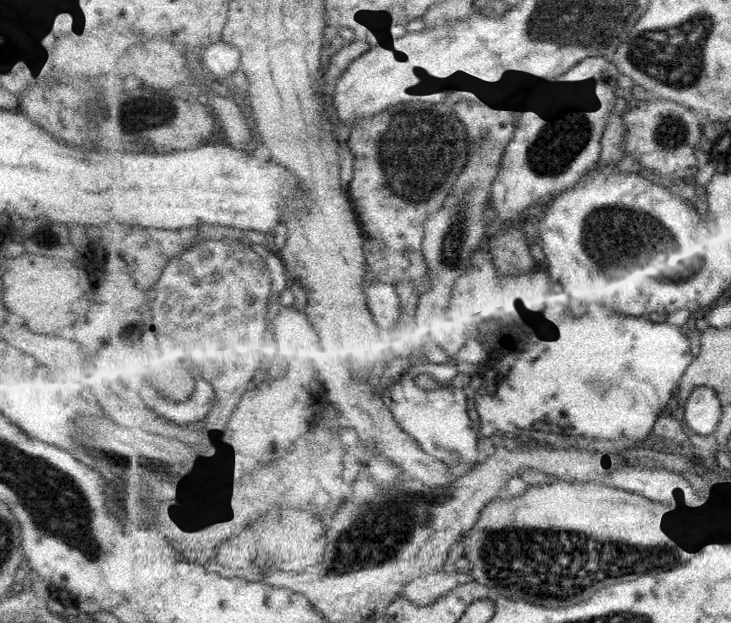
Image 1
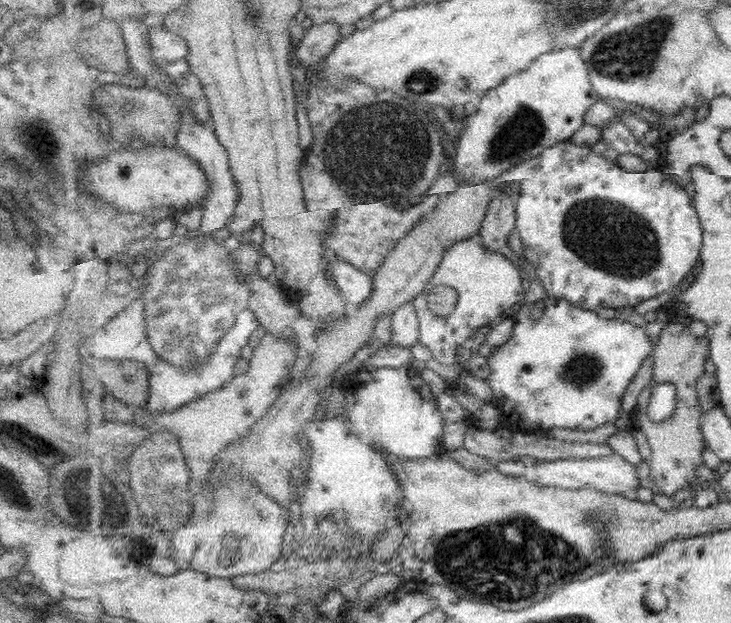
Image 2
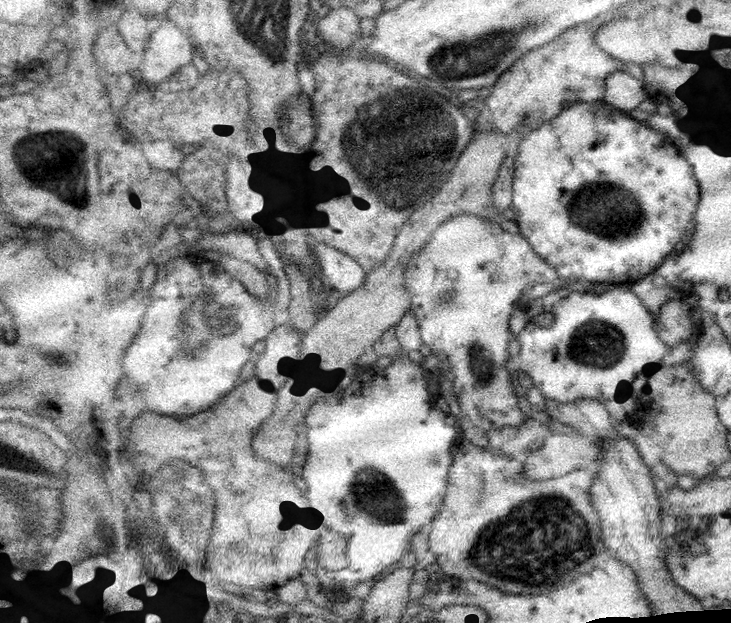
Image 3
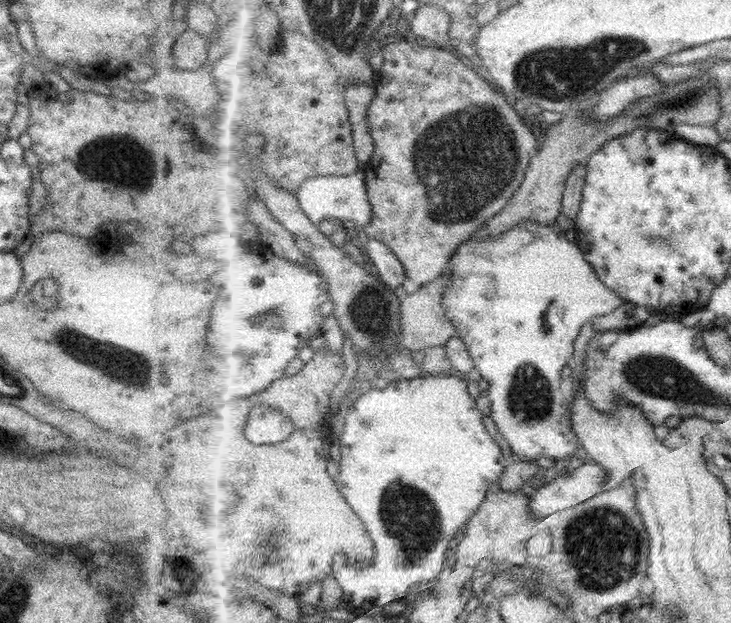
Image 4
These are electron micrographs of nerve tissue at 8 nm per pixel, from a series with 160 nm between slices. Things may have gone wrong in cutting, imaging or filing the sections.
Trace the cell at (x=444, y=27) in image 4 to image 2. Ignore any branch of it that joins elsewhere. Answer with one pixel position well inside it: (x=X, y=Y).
(x=320, y=40)

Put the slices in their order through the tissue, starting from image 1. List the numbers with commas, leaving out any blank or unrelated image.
1, 2, 3, 4

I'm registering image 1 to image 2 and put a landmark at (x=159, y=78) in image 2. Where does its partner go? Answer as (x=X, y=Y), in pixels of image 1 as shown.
(x=203, y=83)

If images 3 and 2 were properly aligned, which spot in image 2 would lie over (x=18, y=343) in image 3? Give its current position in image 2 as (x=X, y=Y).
(x=10, y=316)

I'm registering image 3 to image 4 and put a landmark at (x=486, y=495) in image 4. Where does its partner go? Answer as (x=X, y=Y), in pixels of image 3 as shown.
(x=449, y=477)

